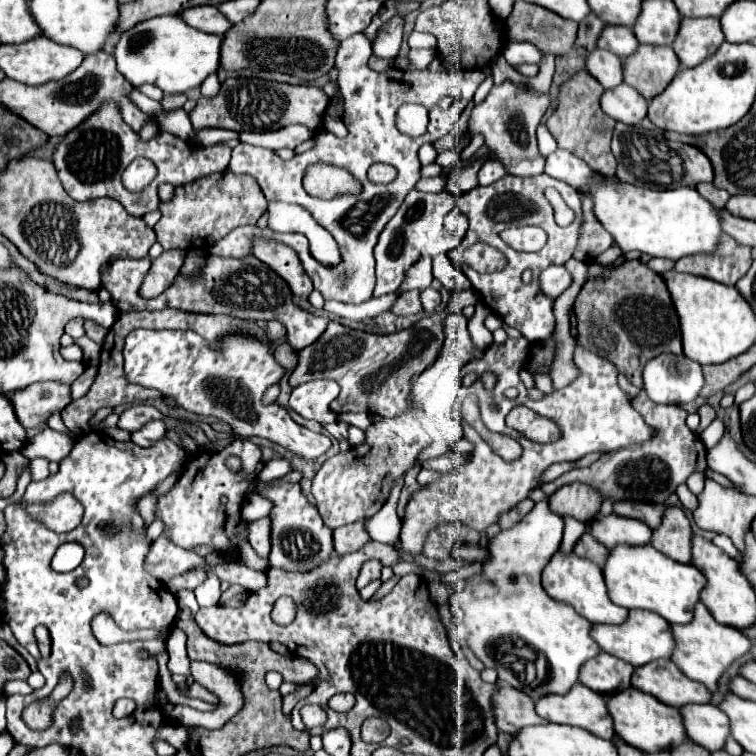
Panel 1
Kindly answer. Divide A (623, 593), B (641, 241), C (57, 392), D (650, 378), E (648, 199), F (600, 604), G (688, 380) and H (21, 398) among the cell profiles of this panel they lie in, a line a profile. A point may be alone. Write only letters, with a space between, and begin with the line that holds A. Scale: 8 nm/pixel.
A
B E
C H
D G
F

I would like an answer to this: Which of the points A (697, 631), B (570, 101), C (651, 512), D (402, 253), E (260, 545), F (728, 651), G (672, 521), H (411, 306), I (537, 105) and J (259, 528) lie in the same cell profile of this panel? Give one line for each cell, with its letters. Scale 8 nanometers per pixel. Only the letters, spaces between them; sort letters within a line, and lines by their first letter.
A F
B
C
D
E J
G
H
I

